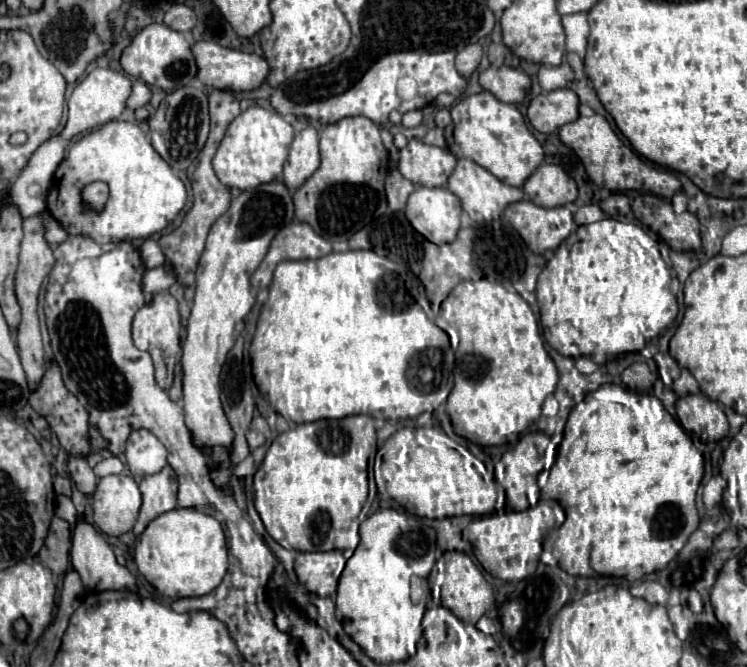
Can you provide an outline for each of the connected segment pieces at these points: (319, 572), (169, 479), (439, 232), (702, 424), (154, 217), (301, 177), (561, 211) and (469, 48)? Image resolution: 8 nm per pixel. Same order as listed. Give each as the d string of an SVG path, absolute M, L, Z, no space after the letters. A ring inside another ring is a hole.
M330 550L330 552L300 552L296 556L294 570L298 582L304 584L310 594L326 598L326 596L332 596L336 592L338 578L340 578L340 574L344 570L344 564L346 564L346 558L342 556L340 550Z
M164 466L158 474L144 476L140 482L140 492L142 492L142 508L134 526L134 534L142 534L148 522L152 518L170 512L176 508L176 492L178 492L178 482L176 474L170 466Z
M418 186L406 206L406 218L426 240L434 244L452 242L460 228L462 206L448 188Z
M690 394L684 398L678 398L676 402L676 416L680 420L680 424L684 430L691 436L697 436L702 442L719 442L728 436L730 426L728 426L728 418L722 410L722 406L718 402L714 402L712 398L706 398L704 394Z
M112 120L84 134L72 144L68 158L60 162L54 176L54 184L48 192L48 212L68 234L84 234L100 244L148 238L164 230L186 204L182 180L152 148L144 130L132 122ZM96 180L106 182L110 188L110 198L102 212L84 208L80 198L82 186Z
M308 126L302 132L294 136L294 142L290 146L288 166L284 166L282 182L288 186L288 190L296 190L314 174L314 170L320 166L320 154L318 154L318 132Z
M522 200L509 205L502 216L510 216L512 228L536 254L558 248L576 230L573 215L564 206L540 208L530 200Z
M469 43L457 52L455 57L456 70L460 72L460 76L464 76L466 80L472 76L472 72L478 68L478 64L483 56L483 47L478 43Z

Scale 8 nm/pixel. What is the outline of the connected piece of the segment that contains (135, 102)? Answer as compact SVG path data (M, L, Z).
M134 80L134 90L132 90L130 98L128 98L128 108L138 110L138 108L146 106L150 102L150 98L152 98L150 86L144 84L144 82L140 82L140 80Z

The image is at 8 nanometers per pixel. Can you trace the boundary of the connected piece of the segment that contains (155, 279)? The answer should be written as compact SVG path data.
M164 264L158 268L146 270L144 280L142 280L142 288L146 294L158 294L158 292L168 290L174 282L176 282L176 274L174 274L172 266Z

